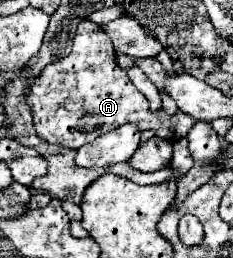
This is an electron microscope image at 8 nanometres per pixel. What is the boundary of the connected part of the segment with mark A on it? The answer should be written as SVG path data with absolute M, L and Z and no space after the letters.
M84 20L78 26L70 56L46 66L26 98L34 114L34 128L38 130L38 136L50 144L60 144L72 150L94 142L98 136L116 130L122 124L136 124L140 130L154 130L158 138L174 142L184 138L196 122L182 112L174 116L168 116L164 110L152 112L146 96L130 82L126 70L116 66L114 46L108 34L90 20Z

